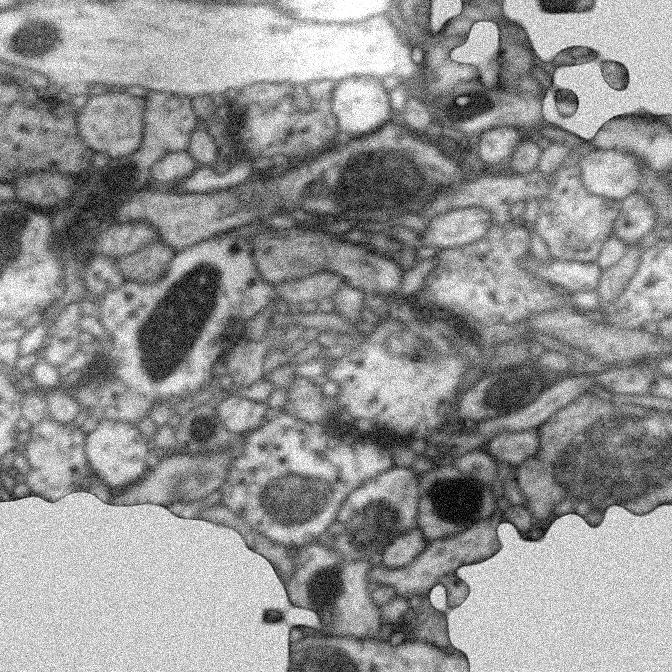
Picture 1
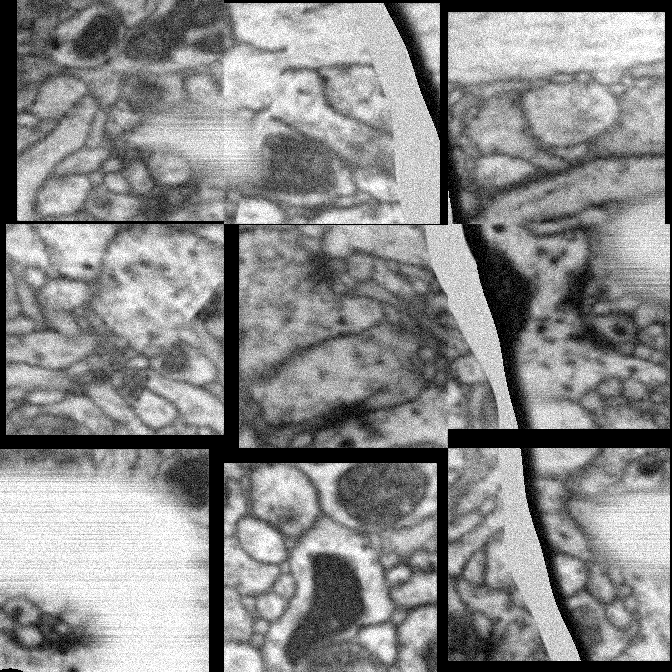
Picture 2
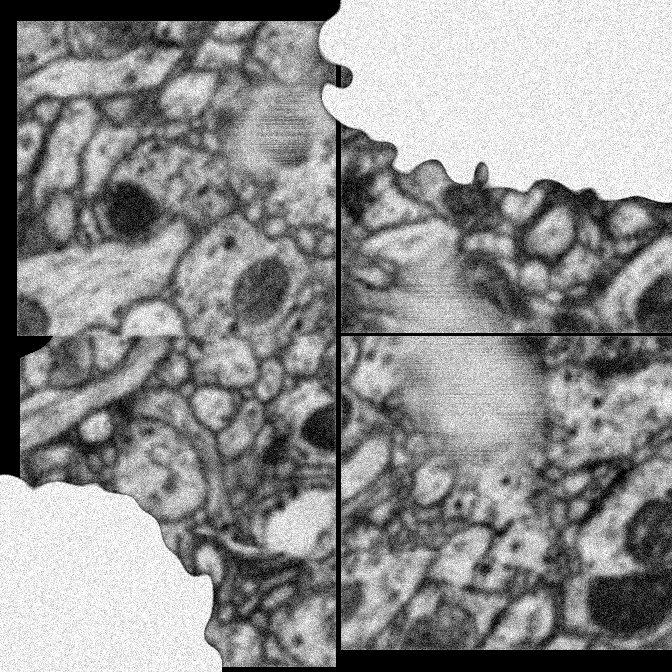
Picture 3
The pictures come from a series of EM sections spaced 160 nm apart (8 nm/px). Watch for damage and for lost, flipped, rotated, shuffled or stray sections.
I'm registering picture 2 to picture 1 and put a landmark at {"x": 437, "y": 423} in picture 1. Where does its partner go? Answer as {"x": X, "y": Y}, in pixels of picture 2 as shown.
{"x": 252, "y": 406}

